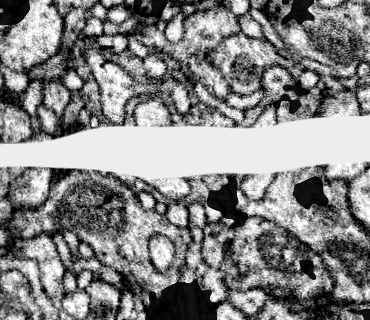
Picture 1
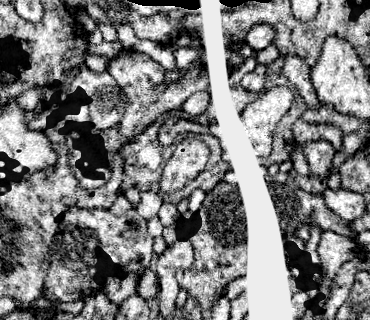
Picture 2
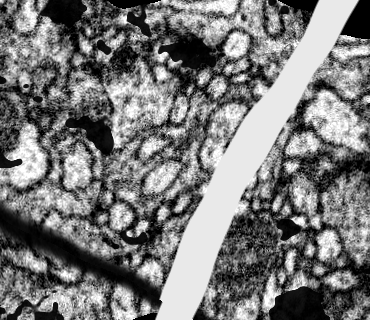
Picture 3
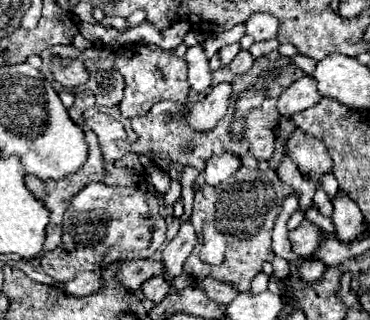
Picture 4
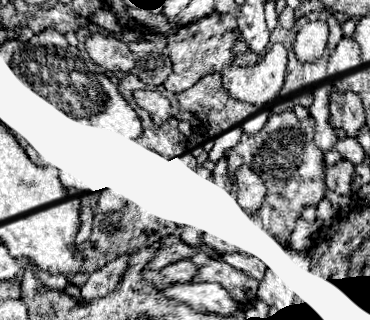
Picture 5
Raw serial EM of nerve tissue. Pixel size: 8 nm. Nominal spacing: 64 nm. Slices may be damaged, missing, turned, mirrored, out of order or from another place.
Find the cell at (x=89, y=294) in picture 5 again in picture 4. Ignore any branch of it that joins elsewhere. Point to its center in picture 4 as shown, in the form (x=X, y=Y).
(x=89, y=283)

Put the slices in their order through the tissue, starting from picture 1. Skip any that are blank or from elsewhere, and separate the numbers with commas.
1, 2, 3, 4, 5

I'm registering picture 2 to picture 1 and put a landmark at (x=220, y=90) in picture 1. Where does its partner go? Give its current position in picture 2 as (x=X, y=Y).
(x=130, y=128)

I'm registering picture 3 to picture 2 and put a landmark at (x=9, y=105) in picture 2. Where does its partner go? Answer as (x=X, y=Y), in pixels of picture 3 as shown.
(x=0, y=104)

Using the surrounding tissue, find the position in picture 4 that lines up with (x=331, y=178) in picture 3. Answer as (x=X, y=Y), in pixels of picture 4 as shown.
(x=337, y=128)

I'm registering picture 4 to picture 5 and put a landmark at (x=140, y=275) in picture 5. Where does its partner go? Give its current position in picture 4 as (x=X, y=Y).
(x=129, y=287)

